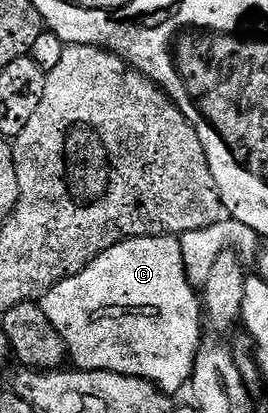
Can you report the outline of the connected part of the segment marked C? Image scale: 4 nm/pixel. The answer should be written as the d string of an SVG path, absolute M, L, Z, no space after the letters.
M176 237L128 238L126 242L115 244L111 248L107 248L107 252L103 252L95 260L91 260L91 264L87 264L87 268L83 268L83 272L55 283L45 293L45 297L41 299L39 305L43 313L47 316L47 320L51 320L55 332L59 332L59 336L65 345L65 353L68 361L76 369L106 370L112 374L125 374L129 378L142 378L158 386L166 396L174 396L173 394L179 393L184 386L186 389L190 385L193 377L193 365L197 359L197 350L201 347L203 341L203 335L201 335L201 330L203 331L203 307L198 291L190 284L185 275L183 256L181 255L181 243Z

